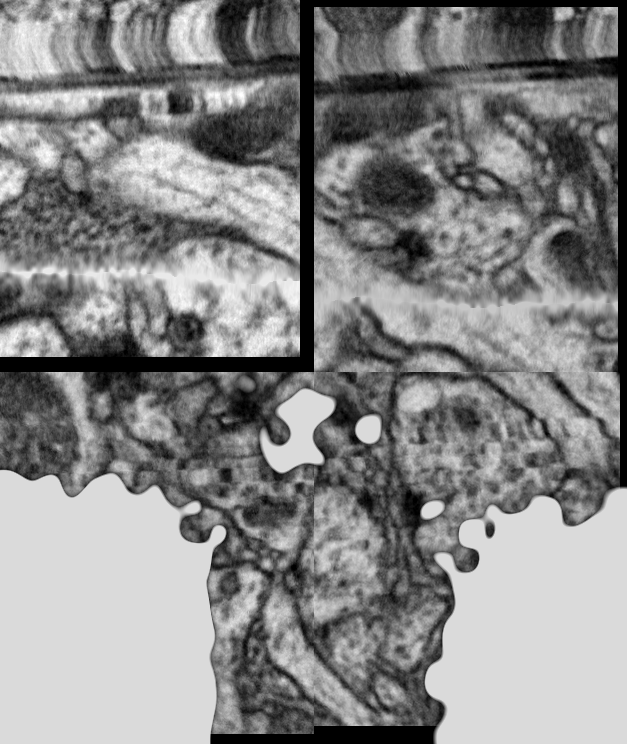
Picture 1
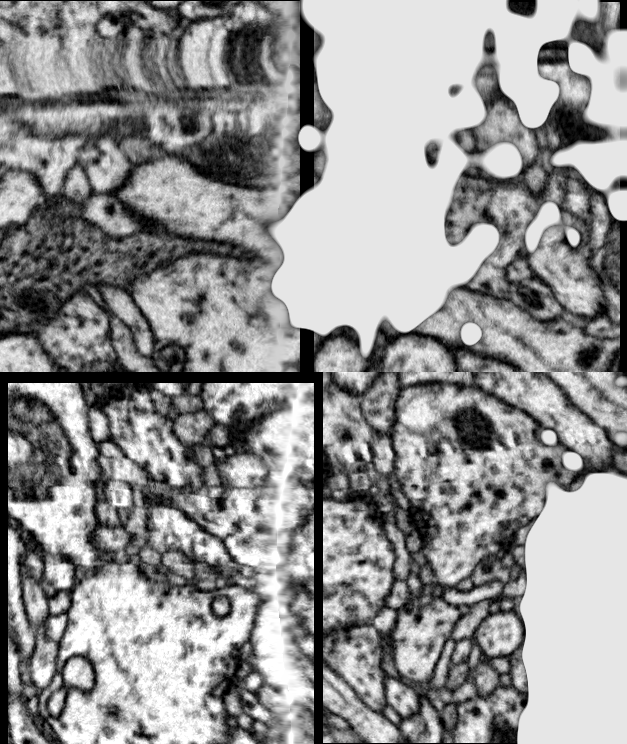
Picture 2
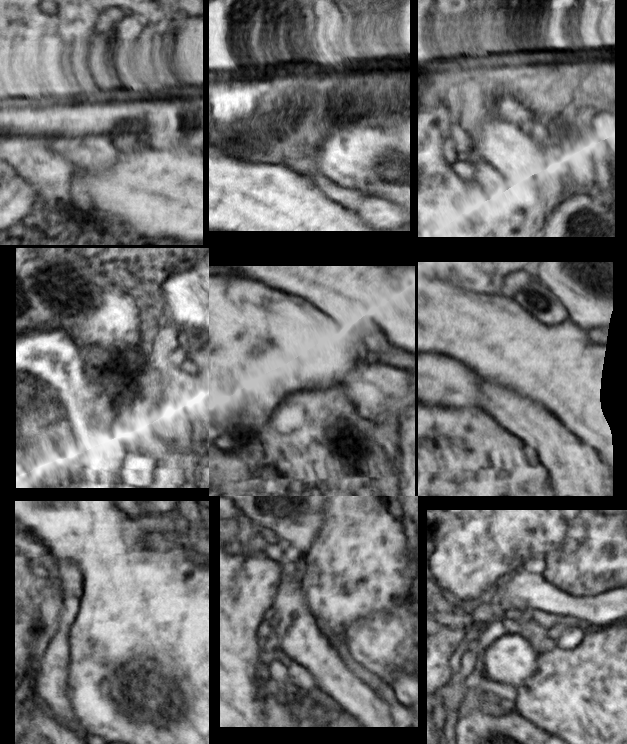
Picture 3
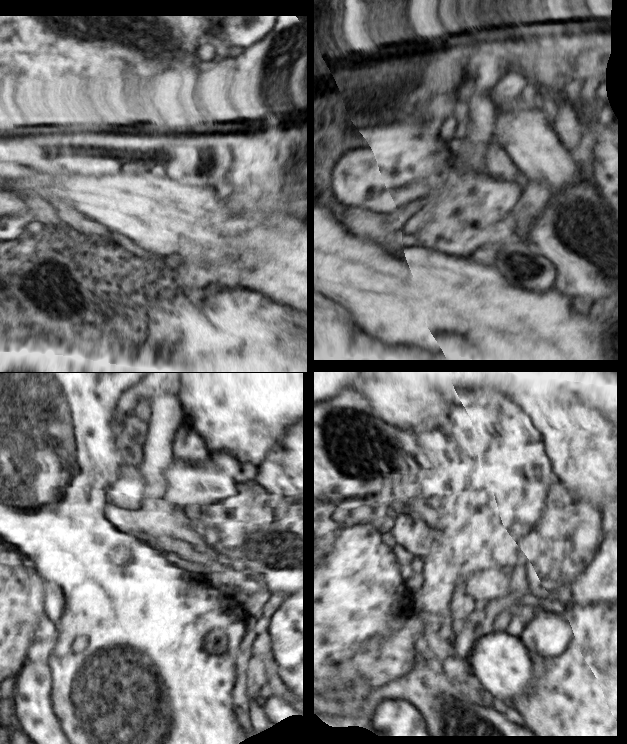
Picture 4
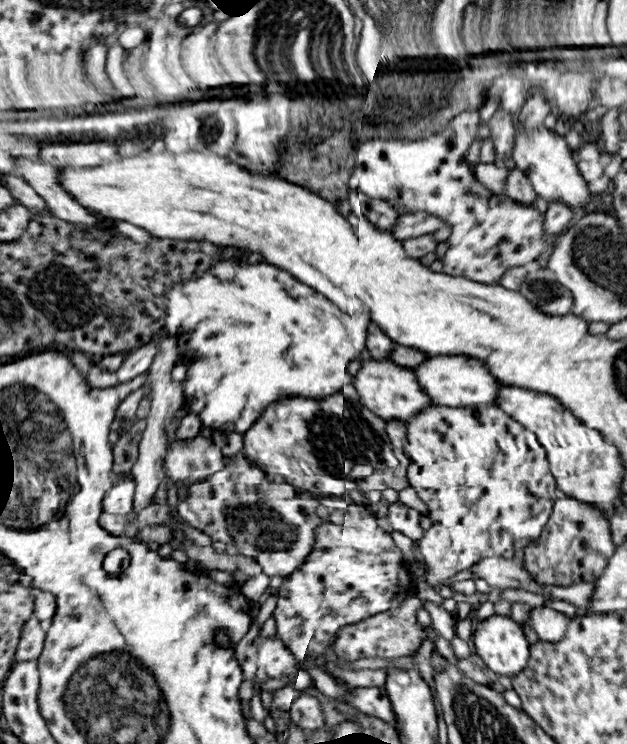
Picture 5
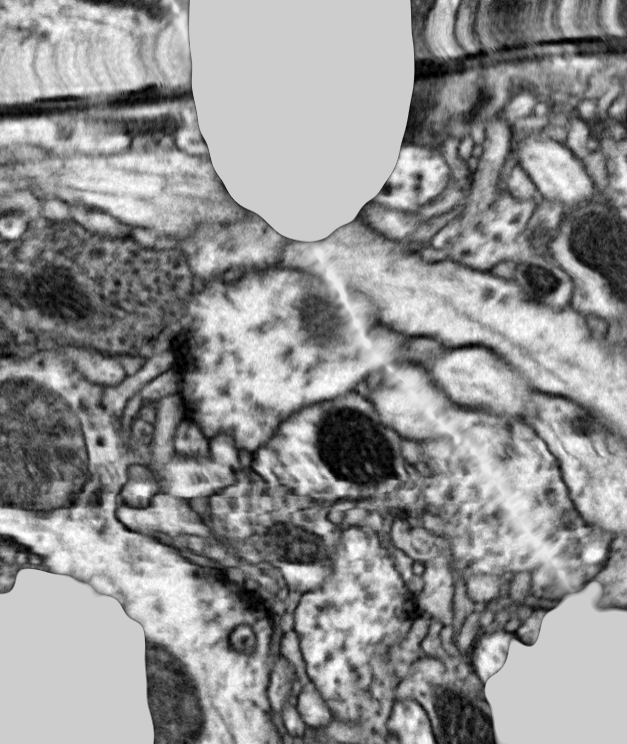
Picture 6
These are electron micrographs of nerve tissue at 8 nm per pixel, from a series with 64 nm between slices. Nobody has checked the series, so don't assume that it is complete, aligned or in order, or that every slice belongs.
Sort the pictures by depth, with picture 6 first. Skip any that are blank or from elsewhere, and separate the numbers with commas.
6, 4, 5, 3, 1, 2

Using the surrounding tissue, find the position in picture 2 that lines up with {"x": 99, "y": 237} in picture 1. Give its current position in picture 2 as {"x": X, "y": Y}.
{"x": 101, "y": 264}

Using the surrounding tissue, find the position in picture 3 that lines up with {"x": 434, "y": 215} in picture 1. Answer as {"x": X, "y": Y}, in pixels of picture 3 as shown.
{"x": 433, "y": 203}

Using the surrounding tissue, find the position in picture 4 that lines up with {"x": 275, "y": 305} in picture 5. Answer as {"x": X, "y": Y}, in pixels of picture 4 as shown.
{"x": 249, "y": 330}

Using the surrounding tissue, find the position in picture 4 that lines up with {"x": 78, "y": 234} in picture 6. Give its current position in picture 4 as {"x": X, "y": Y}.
{"x": 73, "y": 237}

